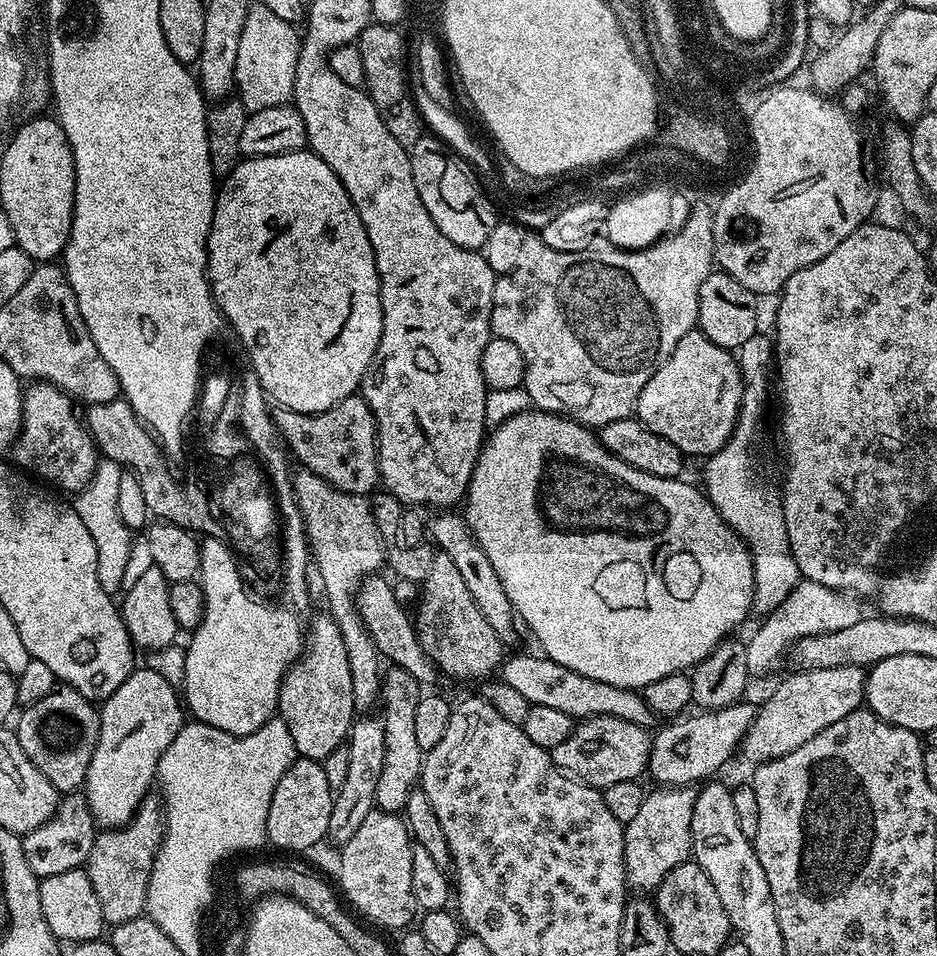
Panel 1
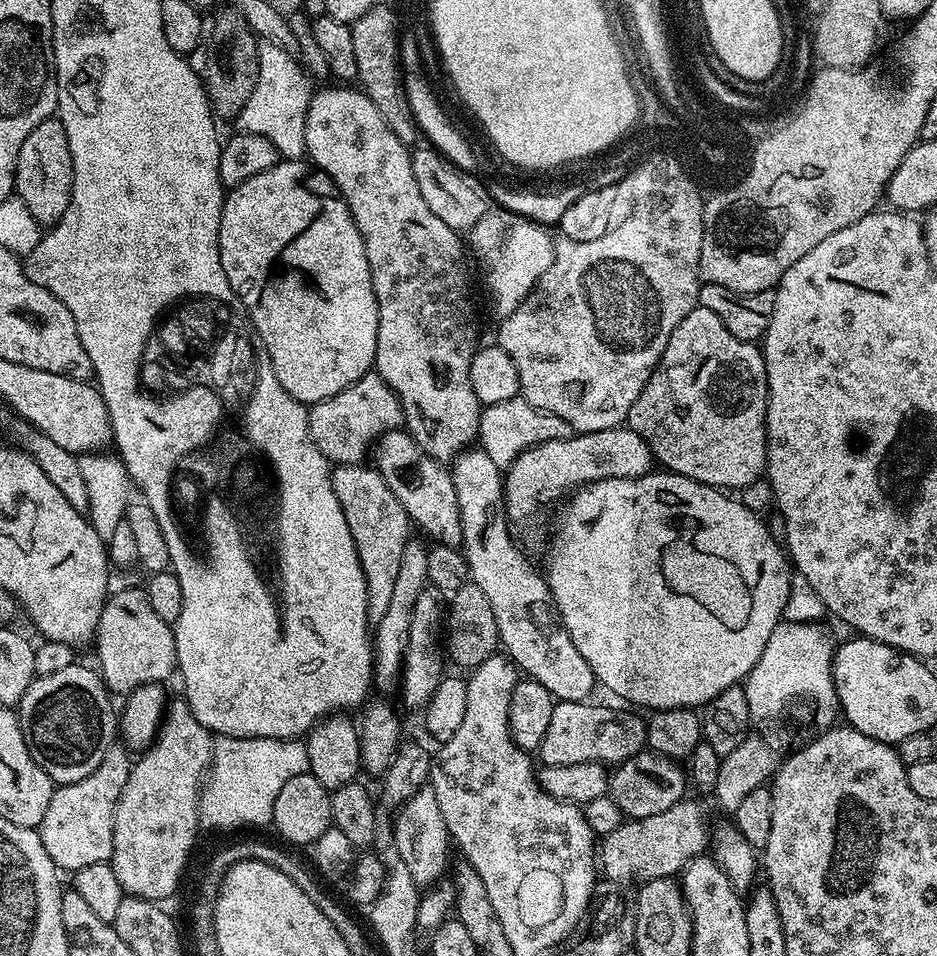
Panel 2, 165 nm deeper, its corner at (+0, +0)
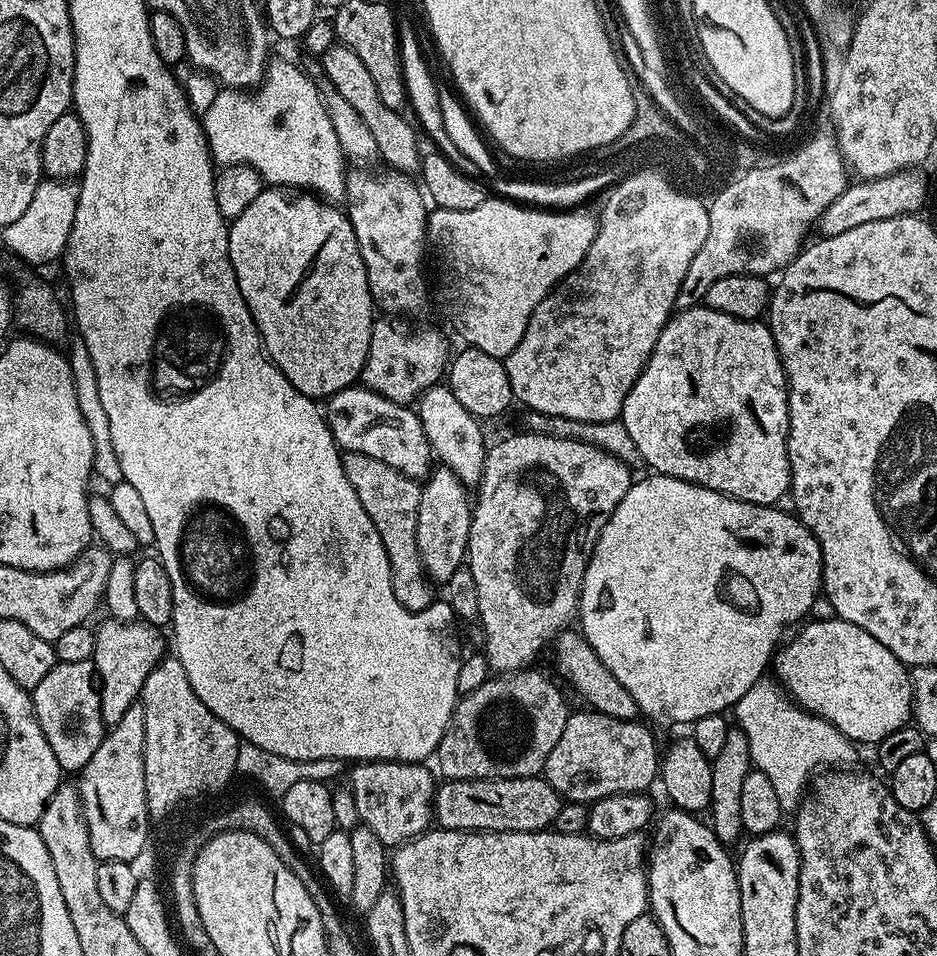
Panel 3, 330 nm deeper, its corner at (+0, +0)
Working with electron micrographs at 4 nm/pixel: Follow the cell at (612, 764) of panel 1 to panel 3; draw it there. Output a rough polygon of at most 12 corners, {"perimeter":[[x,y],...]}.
{"perimeter":[[540,776],[444,780],[434,820],[543,832],[562,798]]}

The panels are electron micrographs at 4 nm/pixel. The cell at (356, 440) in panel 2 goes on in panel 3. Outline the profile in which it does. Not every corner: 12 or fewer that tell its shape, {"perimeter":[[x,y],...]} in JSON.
{"perimeter":[[372,326],[363,387],[411,405],[450,363],[436,328]]}

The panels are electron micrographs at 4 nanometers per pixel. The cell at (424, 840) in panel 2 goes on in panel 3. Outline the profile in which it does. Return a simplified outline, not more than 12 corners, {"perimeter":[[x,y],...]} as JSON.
{"perimeter":[[403,760],[351,765],[359,823],[386,846],[429,831],[438,784]]}

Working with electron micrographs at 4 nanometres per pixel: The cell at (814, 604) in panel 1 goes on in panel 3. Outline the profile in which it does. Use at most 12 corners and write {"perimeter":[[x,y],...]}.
{"perimeter":[[761,678],[734,705],[781,809],[858,748]]}

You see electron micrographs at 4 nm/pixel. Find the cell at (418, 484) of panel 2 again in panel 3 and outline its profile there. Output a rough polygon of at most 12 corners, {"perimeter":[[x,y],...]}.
{"perimeter":[[363,386],[327,397],[332,439],[420,482],[434,455],[409,405]]}

